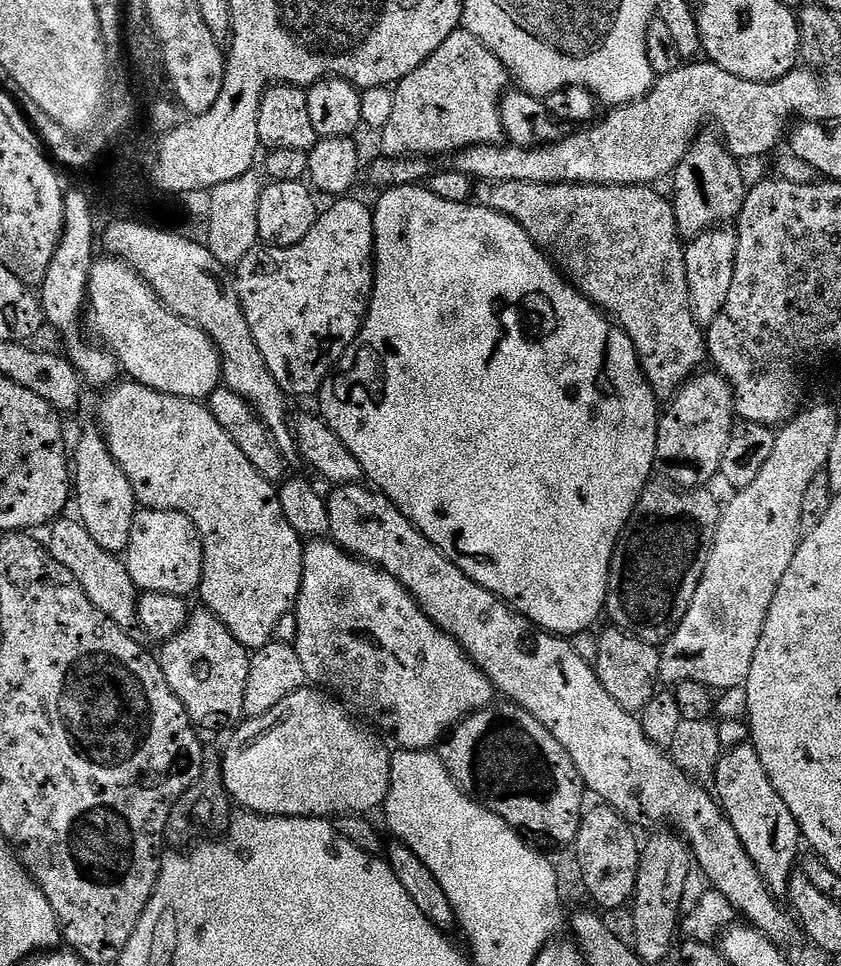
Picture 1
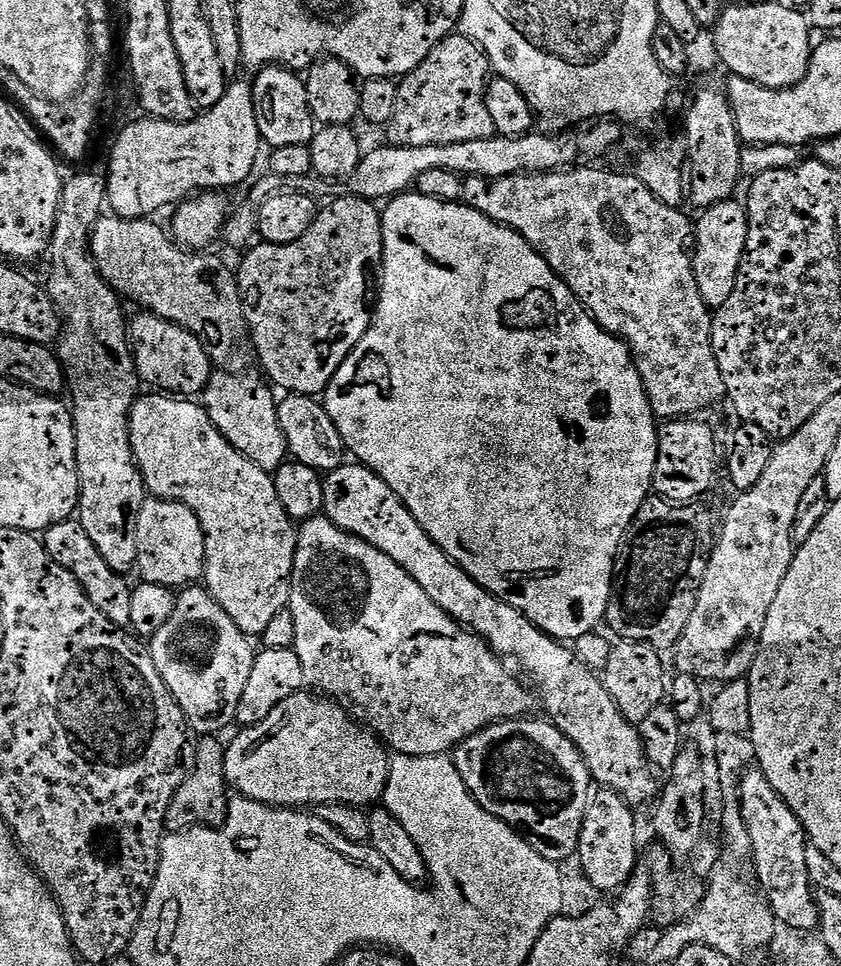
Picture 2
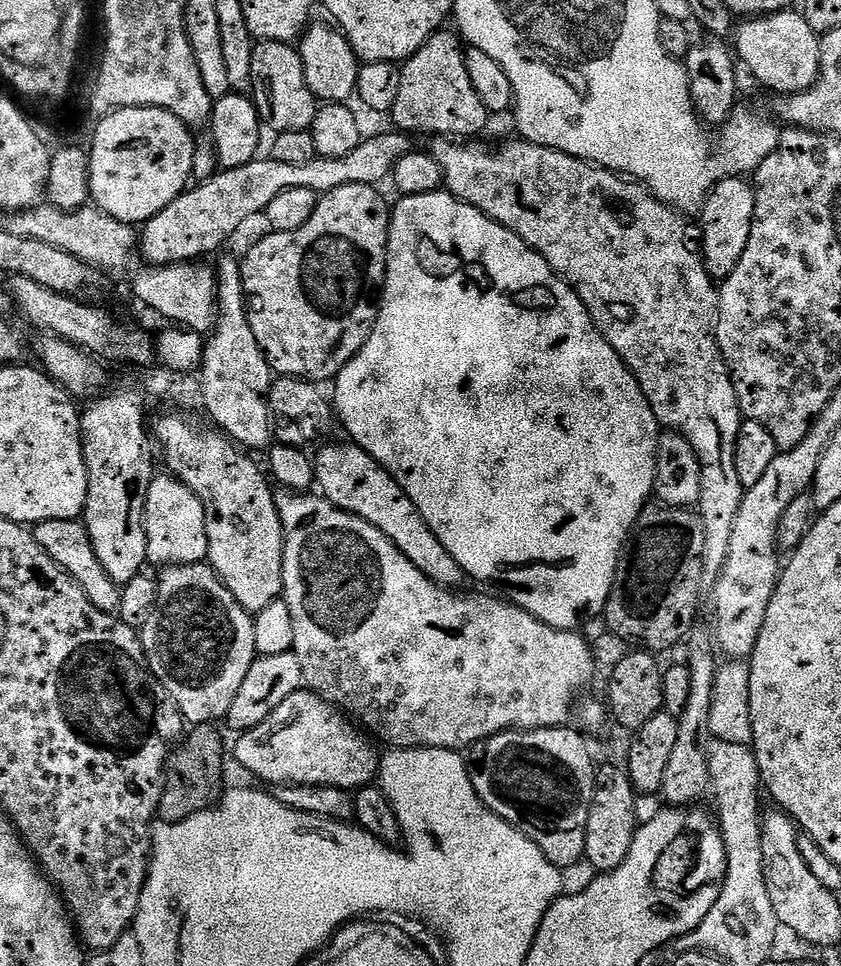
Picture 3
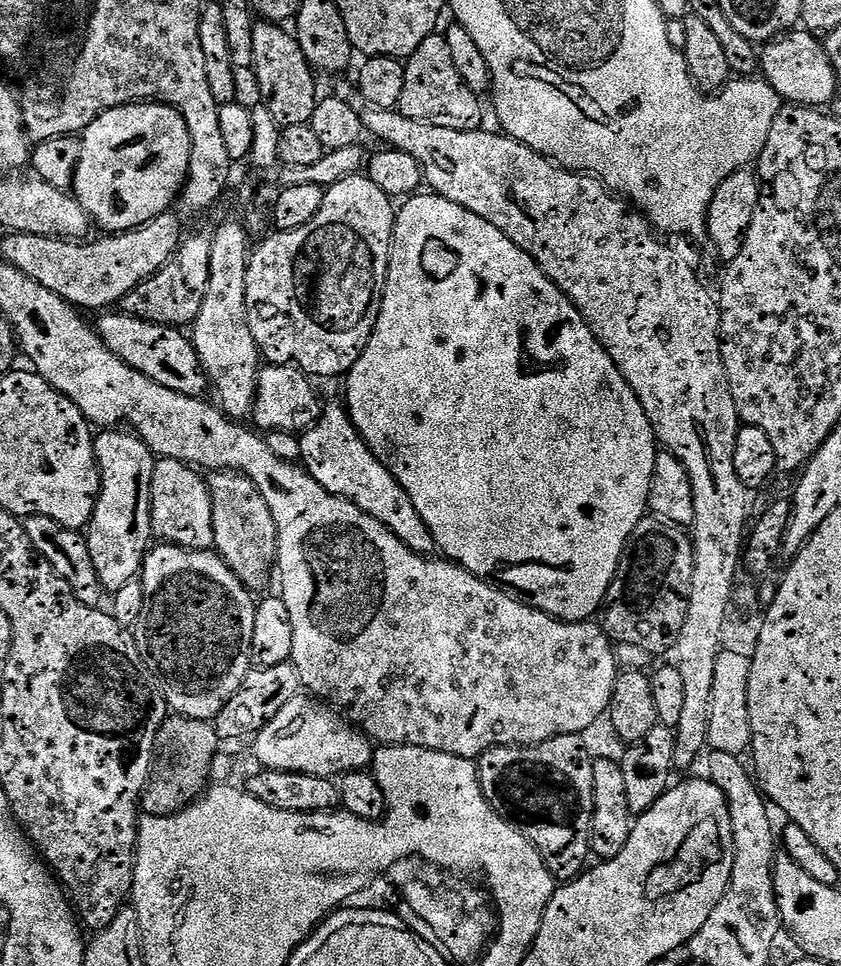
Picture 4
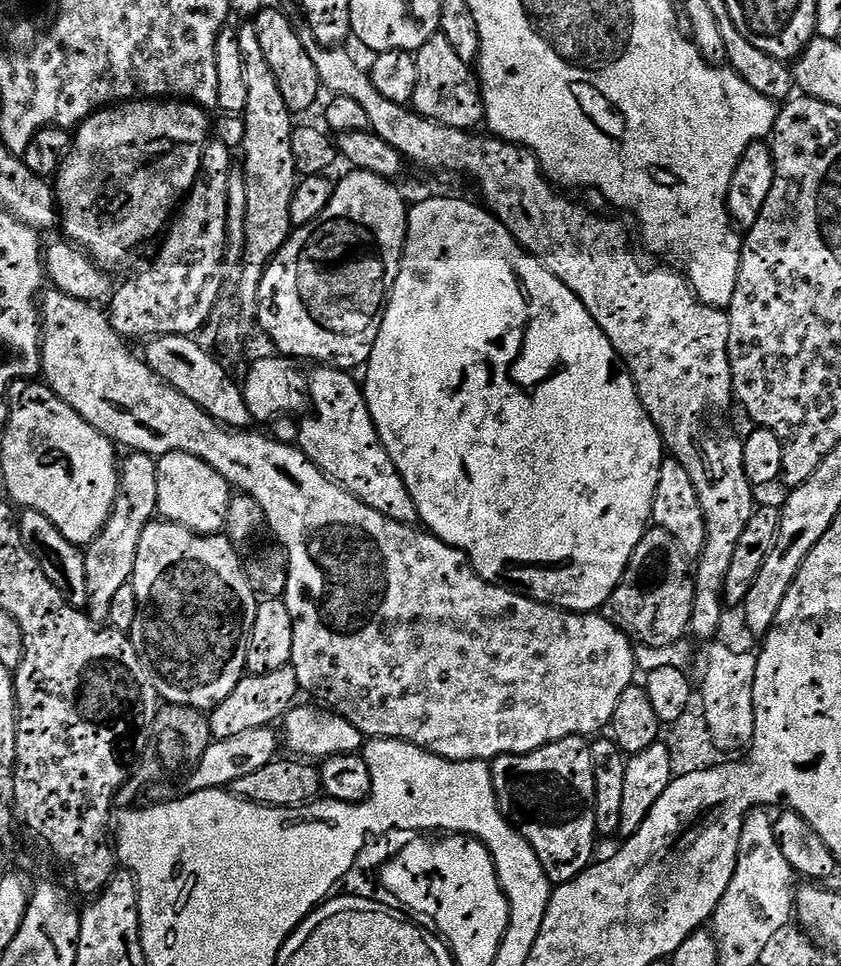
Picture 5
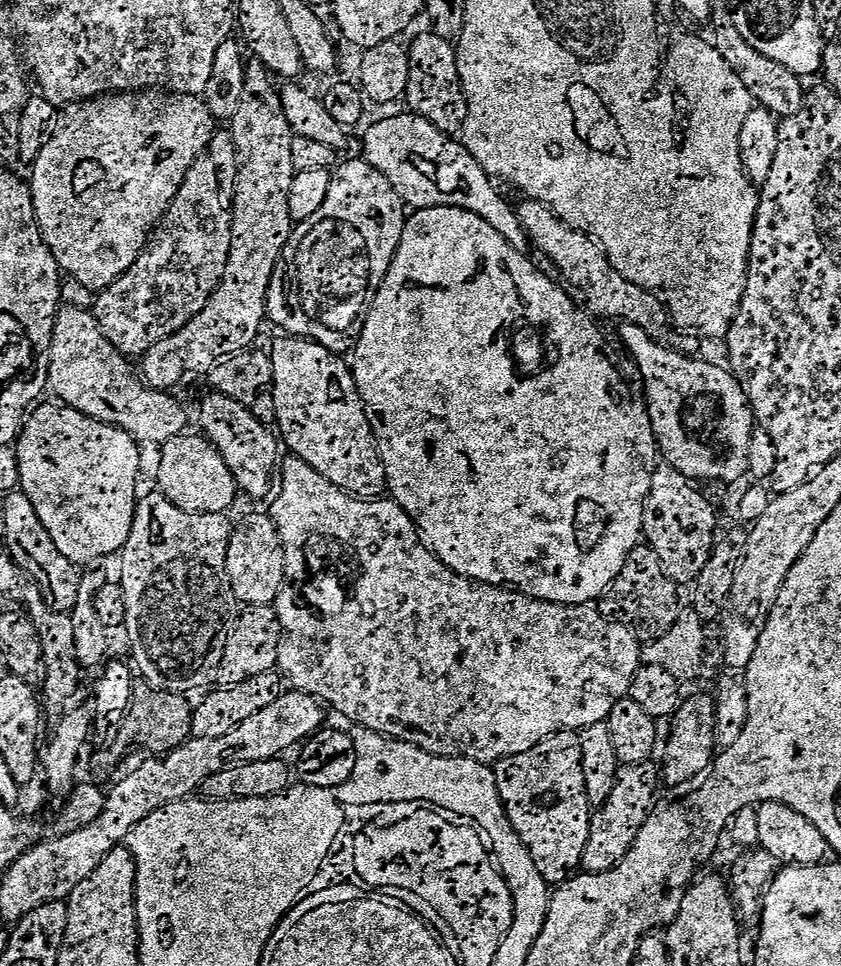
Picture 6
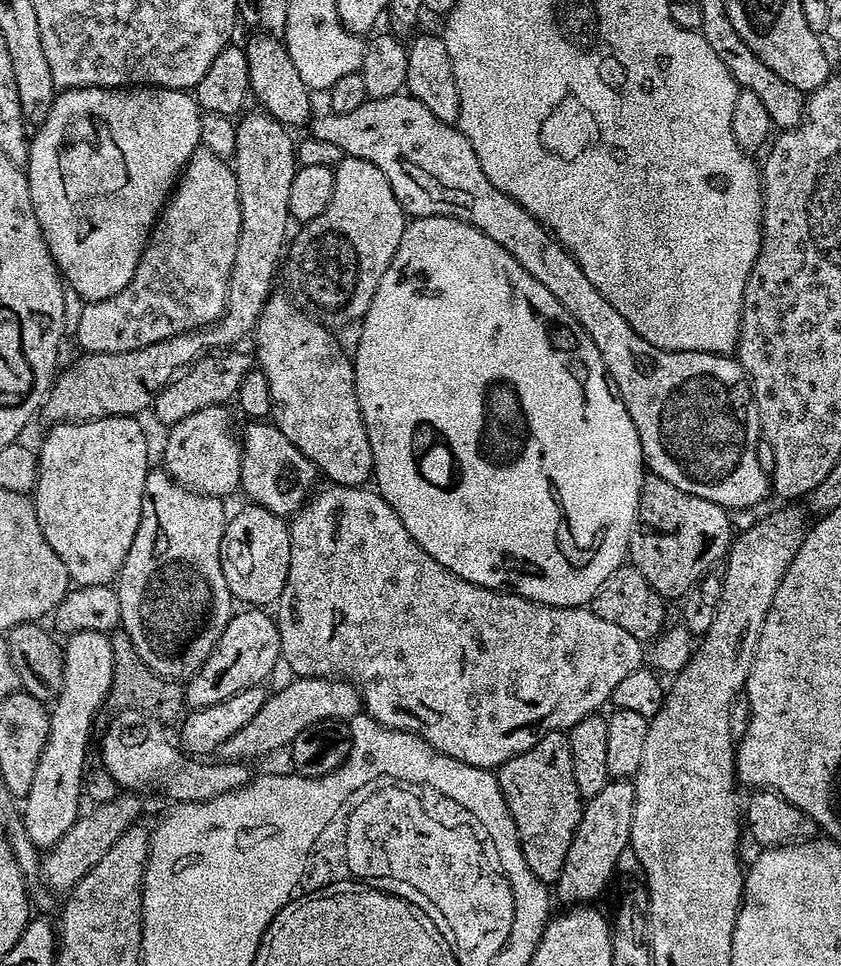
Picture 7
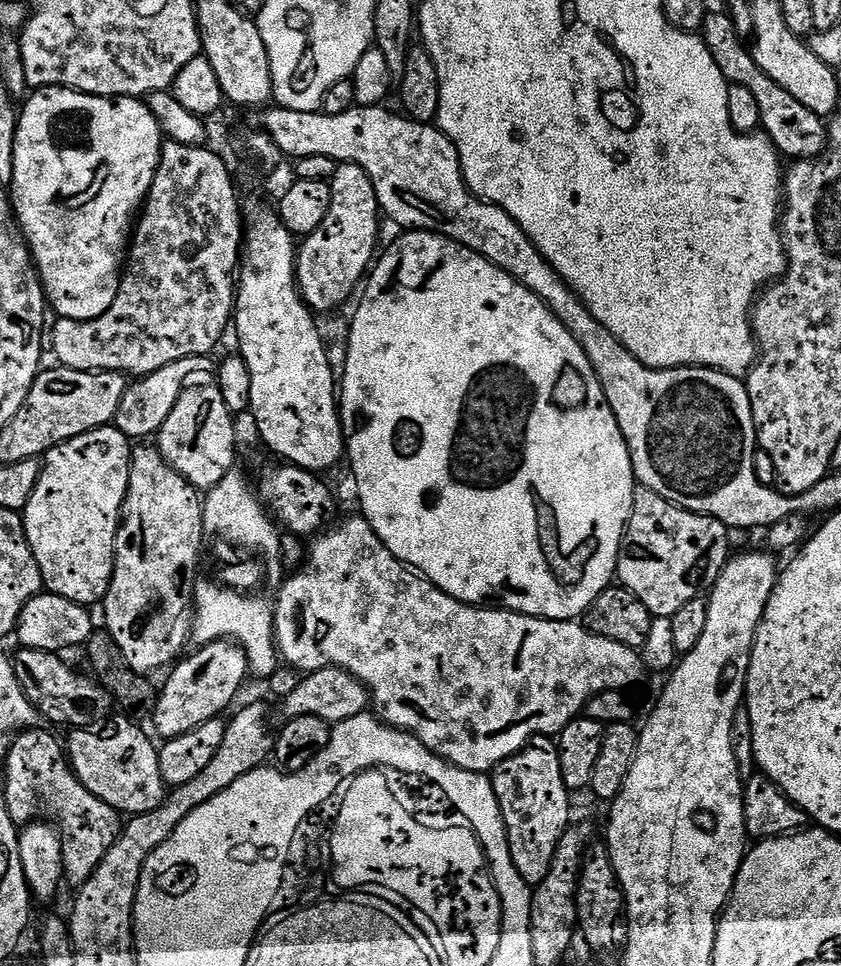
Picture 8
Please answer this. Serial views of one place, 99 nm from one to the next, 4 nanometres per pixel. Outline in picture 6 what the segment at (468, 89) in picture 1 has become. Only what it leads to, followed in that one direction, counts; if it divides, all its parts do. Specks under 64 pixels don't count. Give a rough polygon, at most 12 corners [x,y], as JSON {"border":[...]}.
{"border":[[453,41],[410,44],[409,109],[448,135],[467,127]]}

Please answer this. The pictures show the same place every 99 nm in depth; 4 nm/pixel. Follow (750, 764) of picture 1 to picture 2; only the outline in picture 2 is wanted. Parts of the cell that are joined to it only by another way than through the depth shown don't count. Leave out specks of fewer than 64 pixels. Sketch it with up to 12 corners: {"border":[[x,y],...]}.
{"border":[[766,774],[741,778],[758,888],[777,921],[819,929],[810,841]]}

